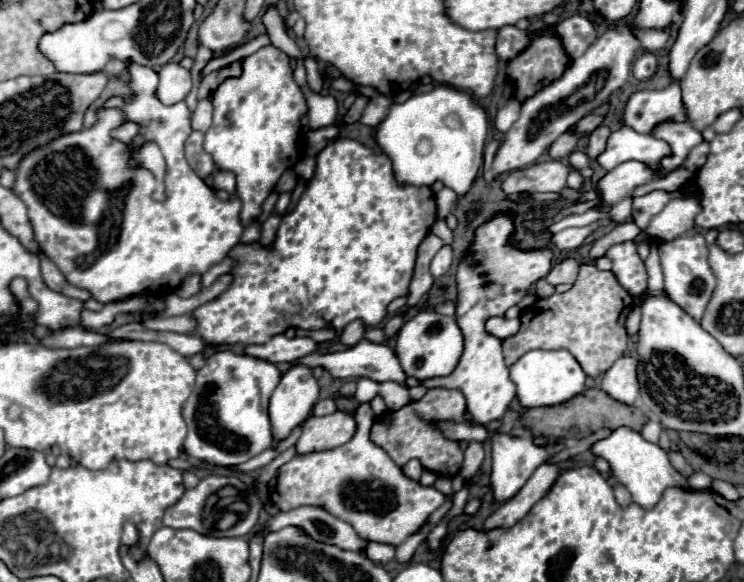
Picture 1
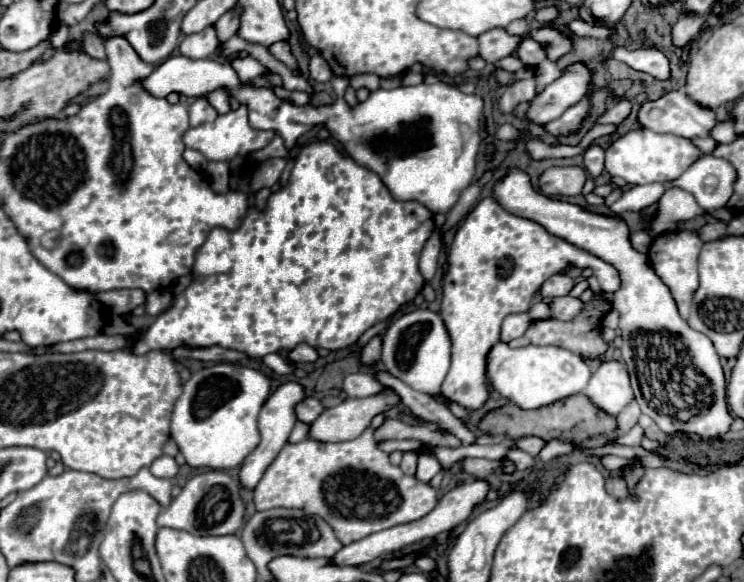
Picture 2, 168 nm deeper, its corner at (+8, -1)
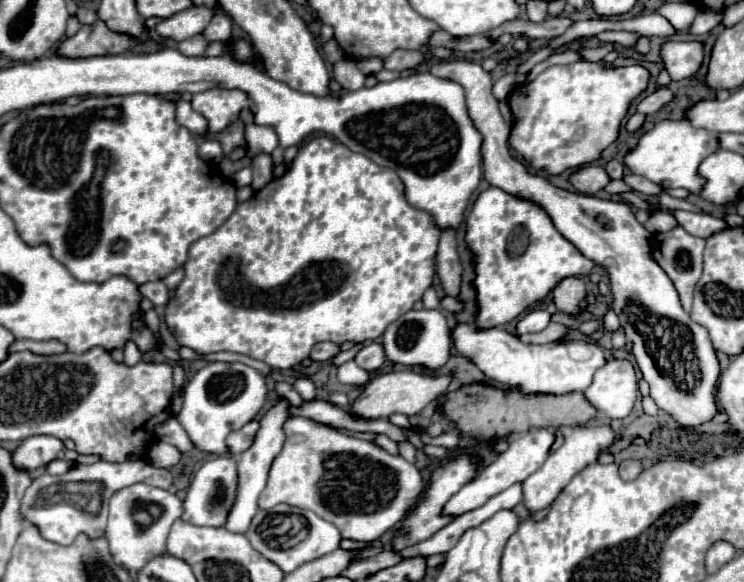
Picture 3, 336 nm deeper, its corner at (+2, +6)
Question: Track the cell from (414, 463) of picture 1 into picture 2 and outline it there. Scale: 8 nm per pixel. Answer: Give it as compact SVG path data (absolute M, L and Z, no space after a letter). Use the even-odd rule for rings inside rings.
M406 452L404 454L404 458L402 458L402 464L400 464L400 468L402 468L402 472L404 474L408 474L408 476L414 476L414 472L416 472L416 454L412 454L412 452Z

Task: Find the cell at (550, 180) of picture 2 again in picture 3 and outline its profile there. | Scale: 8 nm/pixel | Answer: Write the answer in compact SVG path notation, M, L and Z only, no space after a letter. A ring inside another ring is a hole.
M588 165L580 171L576 171L572 177L570 177L570 183L584 195L594 195L598 191L602 191L612 179L608 177L606 169L604 167L598 167L598 165Z

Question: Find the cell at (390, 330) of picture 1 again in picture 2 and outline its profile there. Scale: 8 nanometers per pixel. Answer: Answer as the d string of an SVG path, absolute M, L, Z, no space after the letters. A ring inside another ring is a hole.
M374 336L364 348L362 348L362 362L364 364L374 364L380 358L382 352L382 336Z

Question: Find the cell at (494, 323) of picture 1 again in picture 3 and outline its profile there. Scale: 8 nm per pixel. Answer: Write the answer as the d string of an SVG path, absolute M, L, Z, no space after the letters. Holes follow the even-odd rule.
M534 309L530 313L526 313L526 317L518 323L518 335L522 333L538 333L542 329L548 327L552 315L546 309Z

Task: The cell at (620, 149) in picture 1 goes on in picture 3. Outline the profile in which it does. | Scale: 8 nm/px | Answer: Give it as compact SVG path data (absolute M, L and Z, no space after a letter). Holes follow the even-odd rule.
M686 119L684 121L660 121L654 129L650 129L648 133L640 137L636 149L624 157L624 163L632 173L654 181L656 185L664 189L682 187L692 195L700 195L706 185L706 179L698 173L698 167L708 155L718 151L718 147L720 145L714 133L706 129L696 129Z

